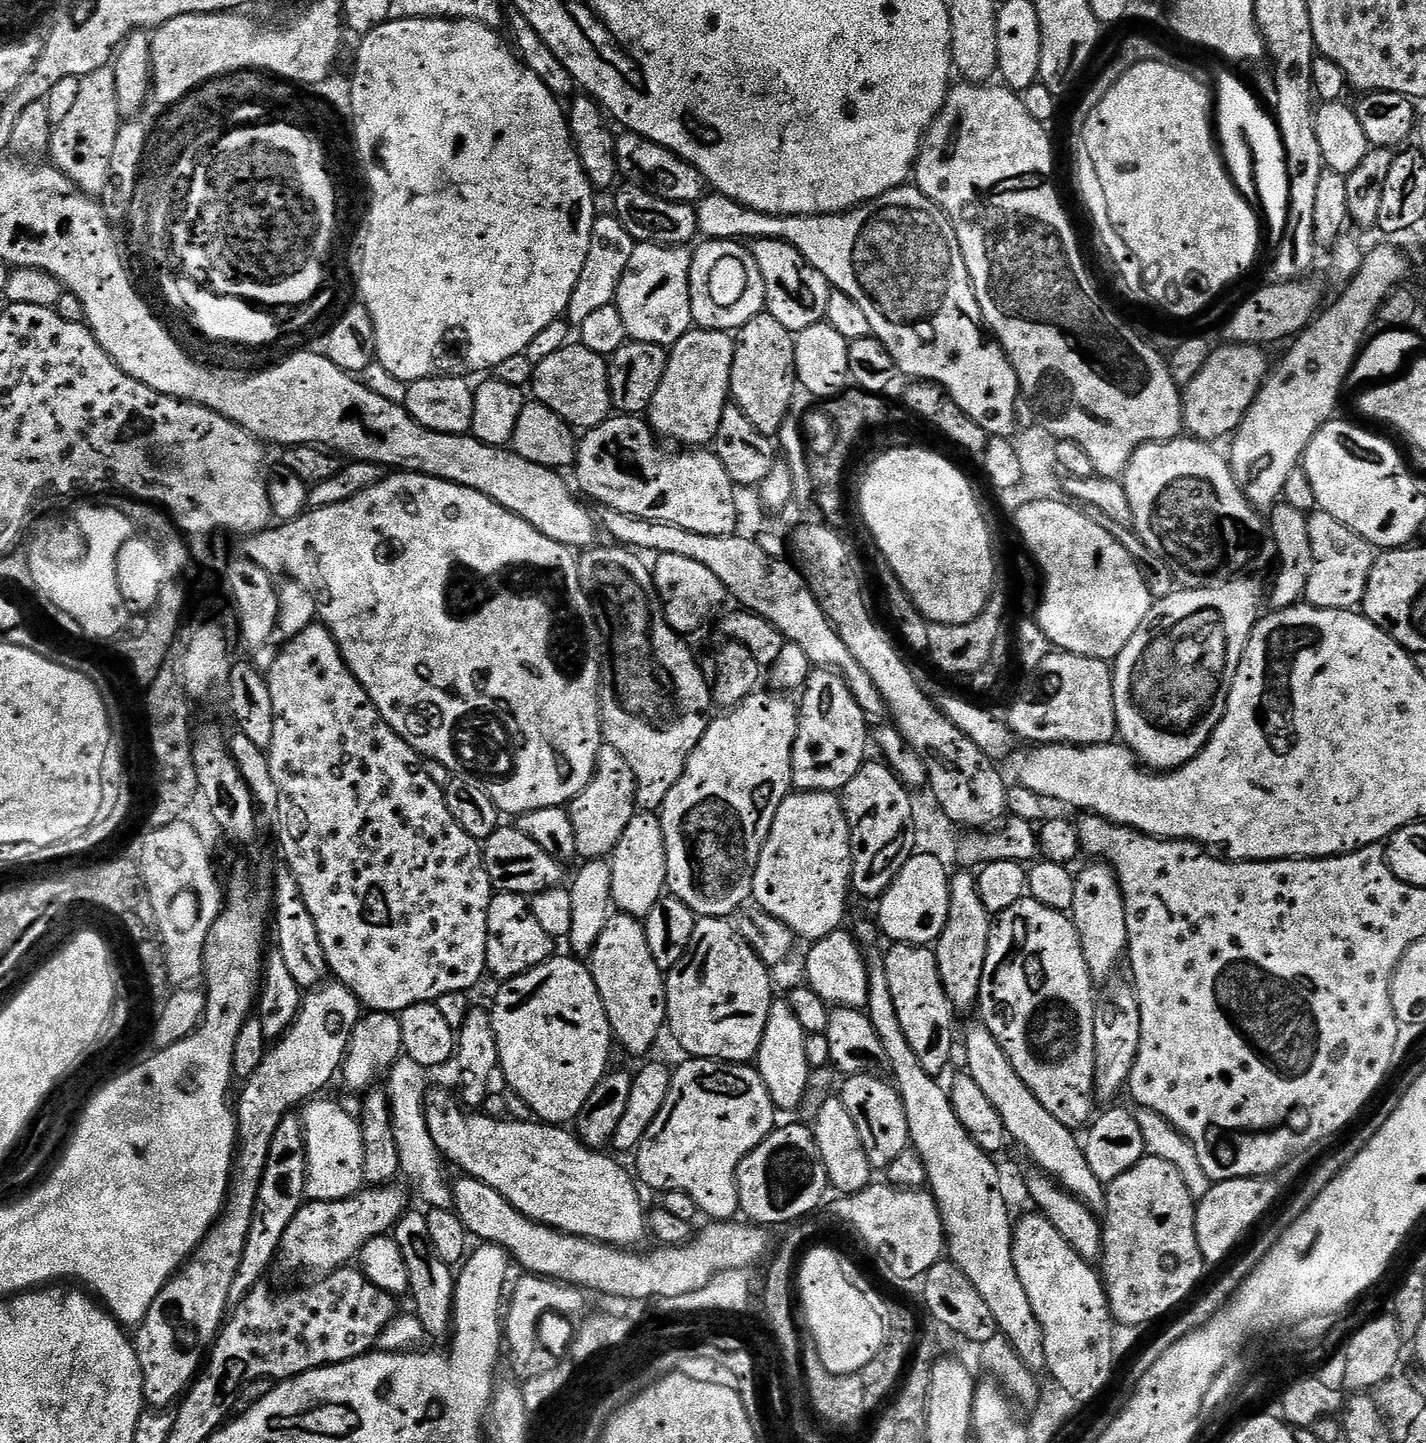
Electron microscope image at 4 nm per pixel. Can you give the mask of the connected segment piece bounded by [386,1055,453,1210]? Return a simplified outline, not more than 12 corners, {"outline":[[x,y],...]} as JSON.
{"outline":[[401,1055],[386,1072],[400,1176],[428,1208],[453,1210],[424,1099],[429,1069]]}

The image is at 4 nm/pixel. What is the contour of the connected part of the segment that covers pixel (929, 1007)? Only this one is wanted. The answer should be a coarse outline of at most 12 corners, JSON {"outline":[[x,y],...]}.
{"outline":[[884,952],[898,1023],[922,1070],[952,1060],[957,1009],[936,953]]}

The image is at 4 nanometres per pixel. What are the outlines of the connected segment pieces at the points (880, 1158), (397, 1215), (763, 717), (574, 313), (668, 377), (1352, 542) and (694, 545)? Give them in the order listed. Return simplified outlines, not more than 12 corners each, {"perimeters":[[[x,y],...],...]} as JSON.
{"perimeters":[[[880,1076],[838,1092],[866,1158],[888,1169],[910,1148],[902,1098]],[[397,1186],[308,1200],[275,1267],[327,1274],[387,1236],[409,1207]],[[787,695],[709,723],[658,809],[667,891],[749,903],[800,733]],[[597,215],[590,254],[570,294],[569,325],[615,301],[634,242]],[[687,332],[646,413],[657,437],[713,443],[736,341]],[[1334,514],[1308,516],[1313,608],[1356,610],[1377,553]],[[605,511],[637,553],[700,562],[813,669],[836,672],[865,716],[885,715],[799,568],[741,534],[706,536]]]}

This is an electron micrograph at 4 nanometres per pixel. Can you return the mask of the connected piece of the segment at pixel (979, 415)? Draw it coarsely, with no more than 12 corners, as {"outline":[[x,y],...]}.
{"outline":[[901,186],[835,216],[719,194],[709,240],[792,244],[905,378],[989,437],[1022,389],[954,226]]}

